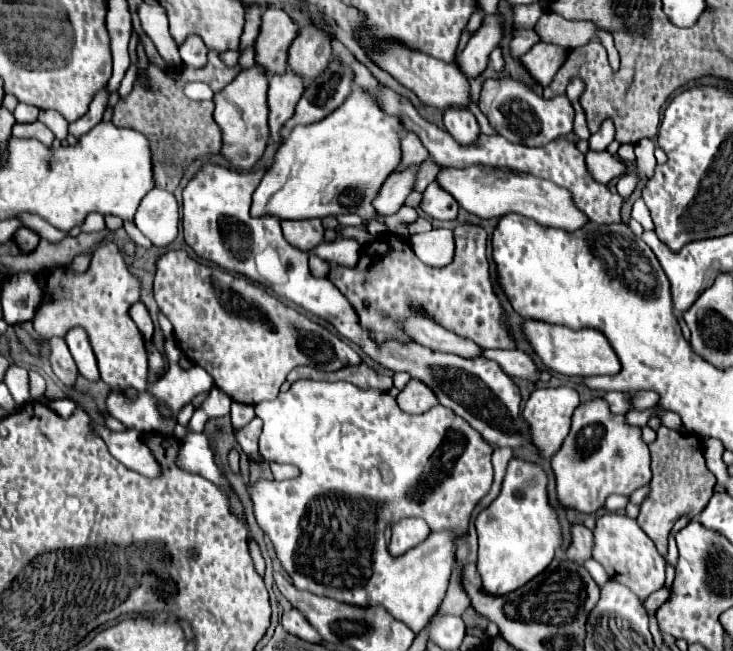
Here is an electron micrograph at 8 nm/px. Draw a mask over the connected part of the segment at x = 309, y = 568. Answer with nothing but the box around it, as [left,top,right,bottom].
[249,380,493,632]

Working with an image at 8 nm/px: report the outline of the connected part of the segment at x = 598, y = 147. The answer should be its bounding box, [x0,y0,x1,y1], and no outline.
[589,122,613,152]

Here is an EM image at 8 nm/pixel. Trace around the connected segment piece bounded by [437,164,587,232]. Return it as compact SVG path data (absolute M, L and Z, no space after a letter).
M465 166L465 168L441 168L437 174L437 184L457 198L459 206L479 218L495 218L505 214L521 214L537 220L543 226L577 230L587 222L585 214L581 214L571 200L571 194L565 188L555 186L553 182L535 178L525 172L509 170L509 168L491 168L491 166Z

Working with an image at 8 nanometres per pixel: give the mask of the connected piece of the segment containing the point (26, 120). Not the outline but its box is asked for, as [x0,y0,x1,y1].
[13,104,39,124]

